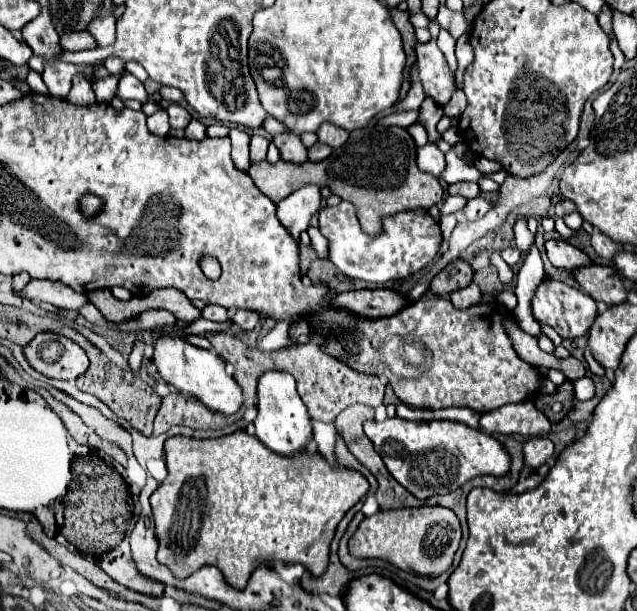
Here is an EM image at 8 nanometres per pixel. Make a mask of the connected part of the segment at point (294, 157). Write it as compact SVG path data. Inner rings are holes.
M278 134L278 136L274 136L274 144L280 150L280 156L284 162L304 164L308 160L308 150L302 144L300 136L296 136L296 134Z

